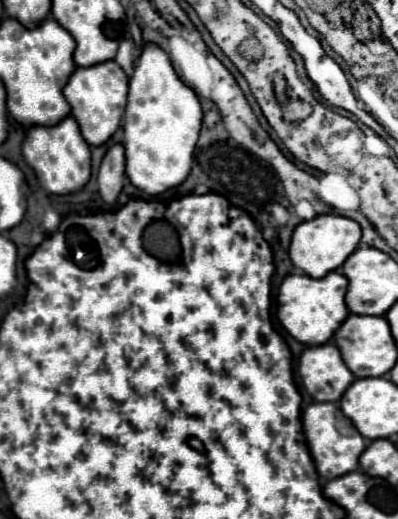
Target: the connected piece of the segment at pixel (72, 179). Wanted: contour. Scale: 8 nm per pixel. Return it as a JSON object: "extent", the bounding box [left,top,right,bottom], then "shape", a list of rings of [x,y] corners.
{"extent":[22,116,92,194],"shape":[[[66,116],[56,126],[32,126],[22,146],[22,154],[26,162],[32,166],[38,182],[50,194],[74,194],[80,192],[92,174],[90,162],[90,146],[80,134],[80,126],[72,116]]]}

